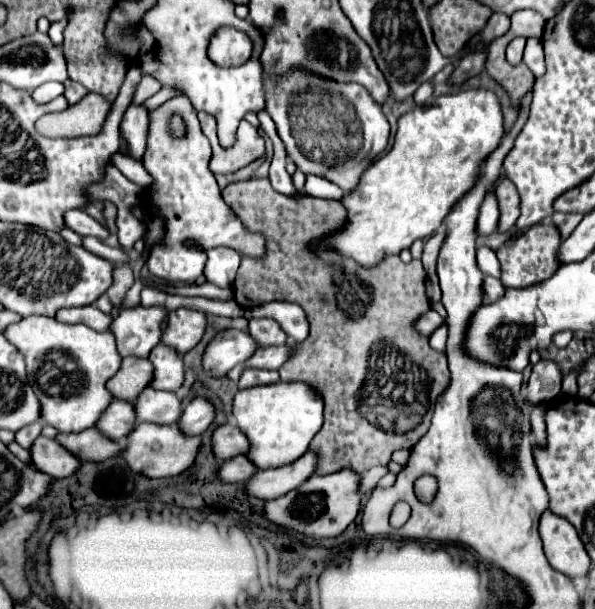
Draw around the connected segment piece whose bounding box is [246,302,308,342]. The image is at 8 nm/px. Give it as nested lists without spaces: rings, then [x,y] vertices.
[[[270,302],[270,304],[264,304],[264,306],[252,308],[250,310],[250,316],[246,316],[246,318],[262,318],[262,316],[274,318],[280,324],[280,328],[294,342],[306,340],[306,336],[308,336],[308,320],[306,320],[304,310],[298,304],[290,304],[290,302]]]

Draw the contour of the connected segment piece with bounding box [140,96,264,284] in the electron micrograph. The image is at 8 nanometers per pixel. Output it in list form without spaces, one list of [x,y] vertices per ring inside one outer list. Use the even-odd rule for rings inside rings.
[[[174,96],[170,98],[168,102],[164,102],[160,108],[156,110],[150,110],[150,128],[148,128],[148,138],[146,138],[146,154],[142,158],[142,164],[146,168],[146,172],[152,176],[152,186],[144,188],[144,192],[140,194],[140,202],[154,202],[156,204],[156,214],[160,220],[164,220],[164,234],[162,234],[162,240],[160,244],[156,244],[156,248],[152,248],[150,252],[150,258],[146,262],[148,270],[158,276],[160,280],[166,280],[170,284],[174,282],[188,282],[188,284],[194,284],[194,280],[204,272],[204,264],[206,264],[206,250],[210,248],[216,248],[216,246],[228,246],[228,248],[234,248],[238,250],[240,254],[244,256],[254,256],[254,258],[260,258],[264,256],[264,236],[252,236],[246,228],[242,228],[238,216],[232,212],[232,208],[228,208],[228,204],[224,204],[222,200],[222,194],[220,194],[220,188],[216,184],[216,178],[214,174],[210,172],[208,164],[210,164],[210,156],[212,156],[212,150],[210,150],[210,144],[208,144],[208,138],[202,134],[200,130],[200,124],[198,124],[198,116],[196,116],[196,110],[192,106],[192,102],[186,98],[186,96]],[[172,112],[180,112],[182,118],[186,120],[188,124],[188,138],[184,140],[170,140],[168,132],[166,132],[166,122],[168,122],[168,116]],[[186,238],[194,238],[200,246],[202,246],[202,252],[198,250],[192,250],[192,248],[184,248],[184,240]]]

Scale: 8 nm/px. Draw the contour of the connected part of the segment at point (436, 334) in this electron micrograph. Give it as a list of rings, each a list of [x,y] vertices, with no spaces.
[[[442,324],[430,334],[430,340],[428,340],[430,348],[434,348],[438,352],[446,352],[446,338],[448,338],[448,326]]]

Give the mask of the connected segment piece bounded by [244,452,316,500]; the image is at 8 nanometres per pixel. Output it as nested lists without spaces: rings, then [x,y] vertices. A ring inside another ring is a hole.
[[[306,452],[302,458],[298,458],[288,466],[256,470],[252,478],[244,484],[244,492],[248,496],[262,500],[272,500],[276,496],[282,496],[284,492],[296,488],[300,482],[312,476],[314,464],[316,464],[316,456],[312,456],[312,452]]]

